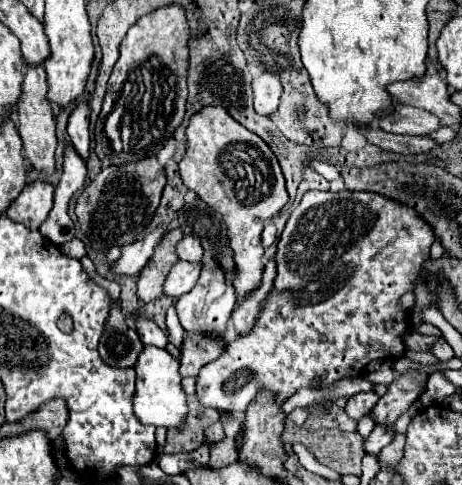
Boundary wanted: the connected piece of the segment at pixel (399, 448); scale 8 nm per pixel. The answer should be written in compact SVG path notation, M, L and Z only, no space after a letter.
M397 433L395 441L391 445L387 445L381 453L379 453L379 465L387 465L387 467L395 467L399 465L399 461L403 459L403 443L405 443L405 435Z

